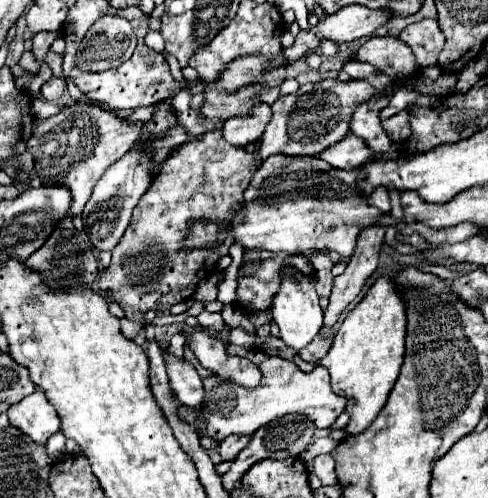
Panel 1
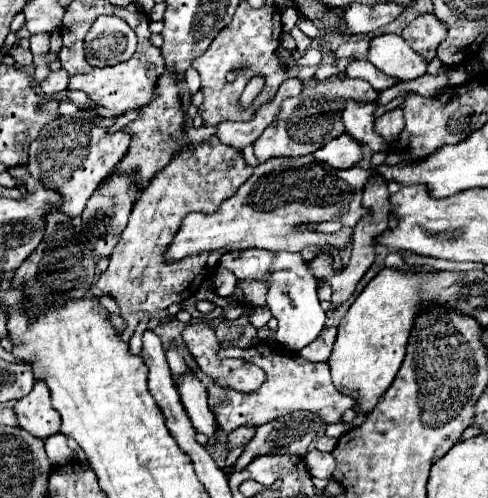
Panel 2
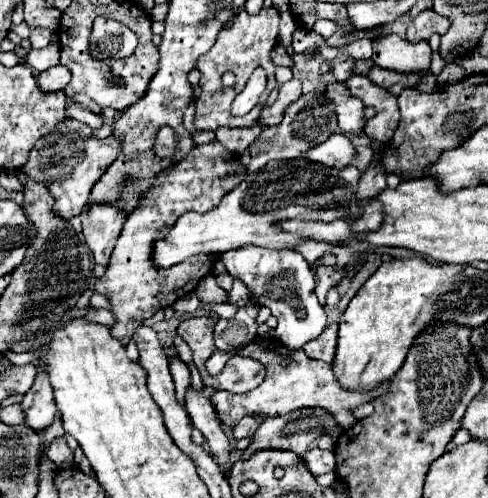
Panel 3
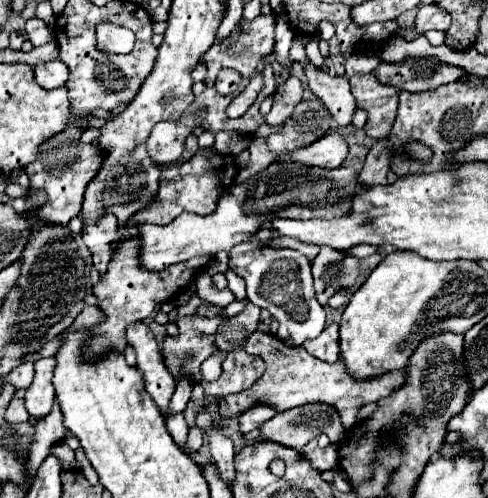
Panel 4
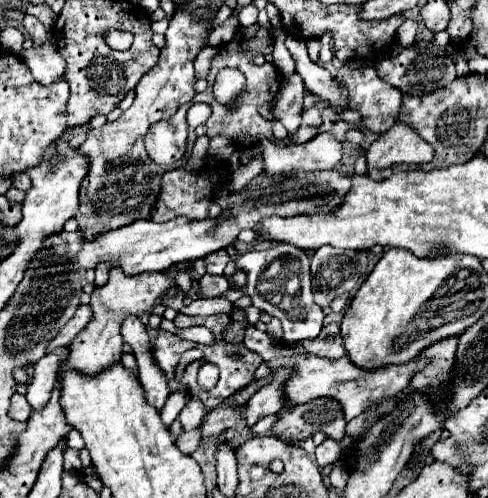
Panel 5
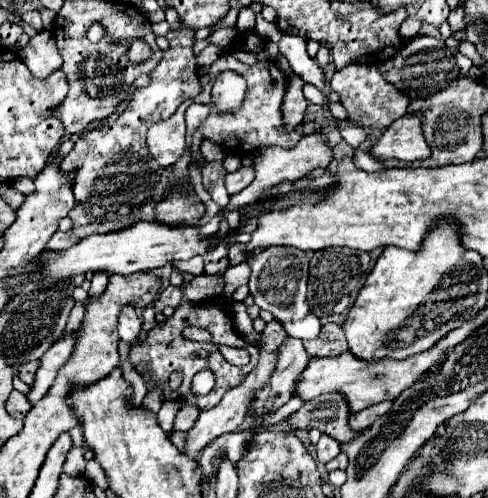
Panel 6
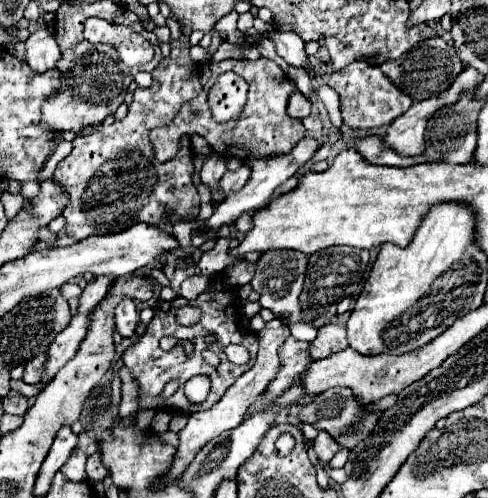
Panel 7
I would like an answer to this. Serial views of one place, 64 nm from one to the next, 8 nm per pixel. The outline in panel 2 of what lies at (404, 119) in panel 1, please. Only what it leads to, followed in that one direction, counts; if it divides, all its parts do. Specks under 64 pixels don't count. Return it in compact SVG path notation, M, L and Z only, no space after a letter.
M400 108L384 114L374 123L374 131L380 136L384 136L386 142L396 142L402 130L404 130L404 114Z

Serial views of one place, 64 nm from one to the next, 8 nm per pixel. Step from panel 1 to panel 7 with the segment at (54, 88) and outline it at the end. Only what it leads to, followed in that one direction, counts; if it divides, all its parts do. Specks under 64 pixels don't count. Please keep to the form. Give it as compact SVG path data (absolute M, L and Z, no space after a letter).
M42 26L30 38L26 40L26 64L34 72L46 72L50 68L56 68L56 62L60 60L60 50L54 40L54 34L50 28Z

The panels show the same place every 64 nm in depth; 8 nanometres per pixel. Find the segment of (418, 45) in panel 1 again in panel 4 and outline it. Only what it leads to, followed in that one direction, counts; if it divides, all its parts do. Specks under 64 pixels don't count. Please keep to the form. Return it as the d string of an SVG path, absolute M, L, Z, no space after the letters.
M438 4L420 6L418 16L416 16L416 20L414 20L414 28L416 28L416 34L418 34L418 36L426 34L428 30L446 32L448 26L450 26L450 14L442 12L442 10L438 8Z

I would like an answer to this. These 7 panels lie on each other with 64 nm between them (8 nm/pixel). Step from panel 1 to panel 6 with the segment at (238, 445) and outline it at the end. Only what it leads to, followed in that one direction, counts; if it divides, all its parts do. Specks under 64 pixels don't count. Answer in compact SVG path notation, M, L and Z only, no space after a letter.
M286 338L280 346L280 358L270 382L254 394L252 414L262 416L284 406L292 398L296 378L306 368L308 360L310 356L306 354L302 342L296 338Z

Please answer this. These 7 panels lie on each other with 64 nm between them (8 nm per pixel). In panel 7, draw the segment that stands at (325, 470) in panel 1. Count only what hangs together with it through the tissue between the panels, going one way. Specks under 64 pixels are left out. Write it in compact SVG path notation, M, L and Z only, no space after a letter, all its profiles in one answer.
M320 432L318 438L314 440L314 452L318 454L320 462L324 462L324 464L328 464L338 450L340 450L340 446L326 432Z

